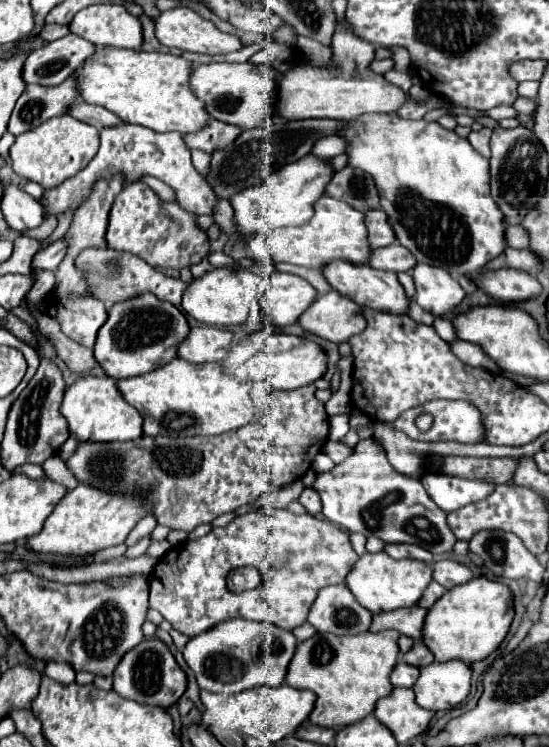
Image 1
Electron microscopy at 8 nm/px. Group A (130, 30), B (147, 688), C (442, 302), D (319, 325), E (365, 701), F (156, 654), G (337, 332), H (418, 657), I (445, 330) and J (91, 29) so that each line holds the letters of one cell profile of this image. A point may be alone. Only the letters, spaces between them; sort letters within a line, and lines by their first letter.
A J
B F
C
D G
E
H
I

